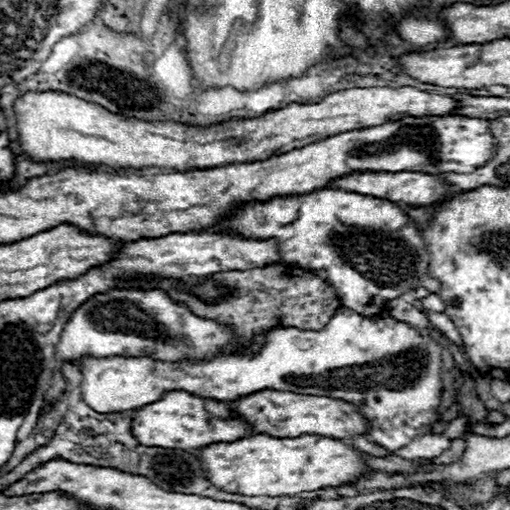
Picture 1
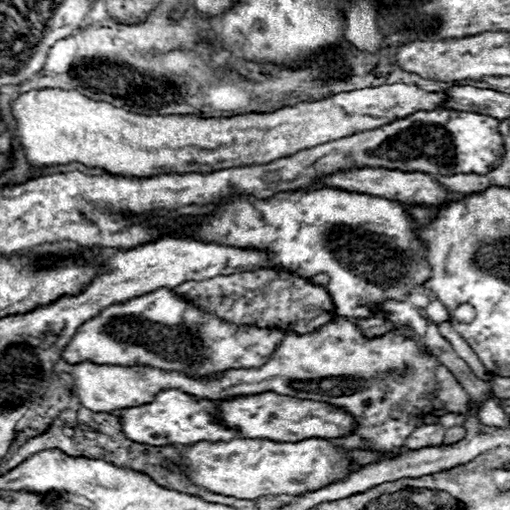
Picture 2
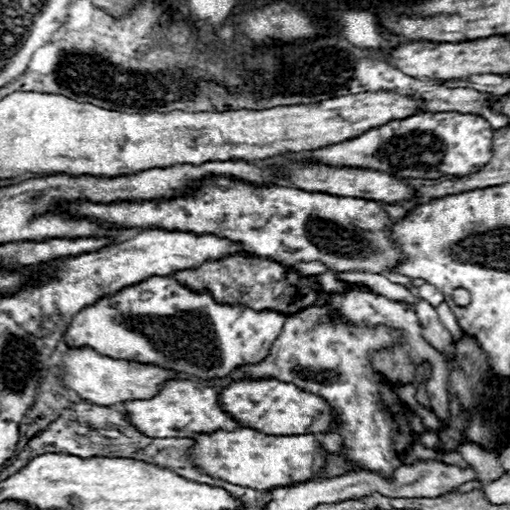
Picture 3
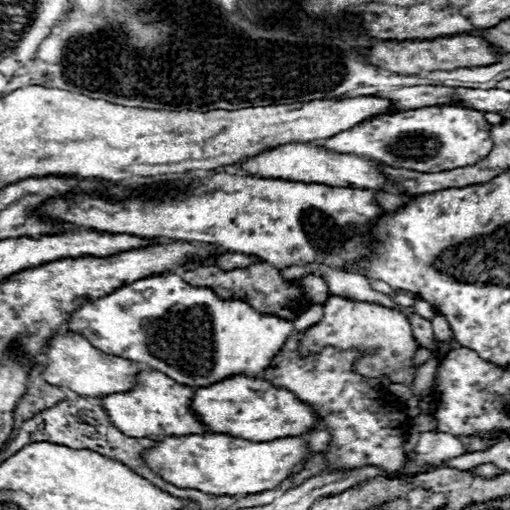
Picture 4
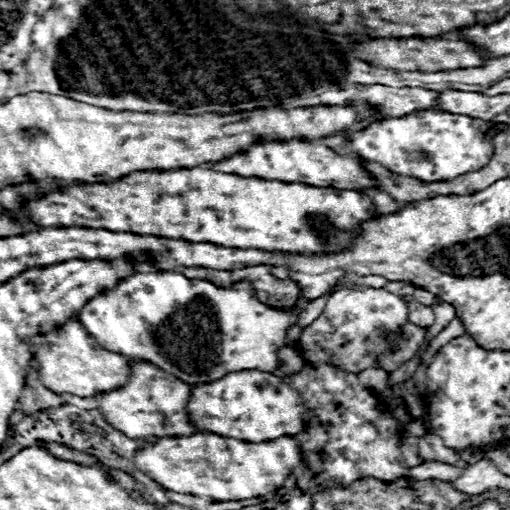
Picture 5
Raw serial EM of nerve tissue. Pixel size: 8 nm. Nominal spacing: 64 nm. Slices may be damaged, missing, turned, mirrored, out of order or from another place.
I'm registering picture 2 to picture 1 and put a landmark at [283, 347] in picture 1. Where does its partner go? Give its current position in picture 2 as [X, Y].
[283, 355]

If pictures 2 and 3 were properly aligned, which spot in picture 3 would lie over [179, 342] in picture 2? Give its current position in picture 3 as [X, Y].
[181, 336]

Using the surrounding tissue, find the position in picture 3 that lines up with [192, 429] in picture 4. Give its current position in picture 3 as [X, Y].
[214, 425]

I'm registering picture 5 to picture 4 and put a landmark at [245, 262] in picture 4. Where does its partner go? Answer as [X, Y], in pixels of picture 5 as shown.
[243, 258]

